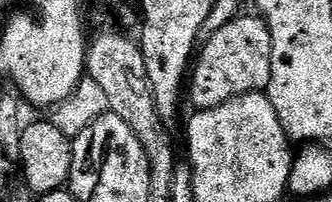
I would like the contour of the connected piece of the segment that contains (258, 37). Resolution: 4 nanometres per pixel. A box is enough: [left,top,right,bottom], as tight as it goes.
[191,16,271,110]

